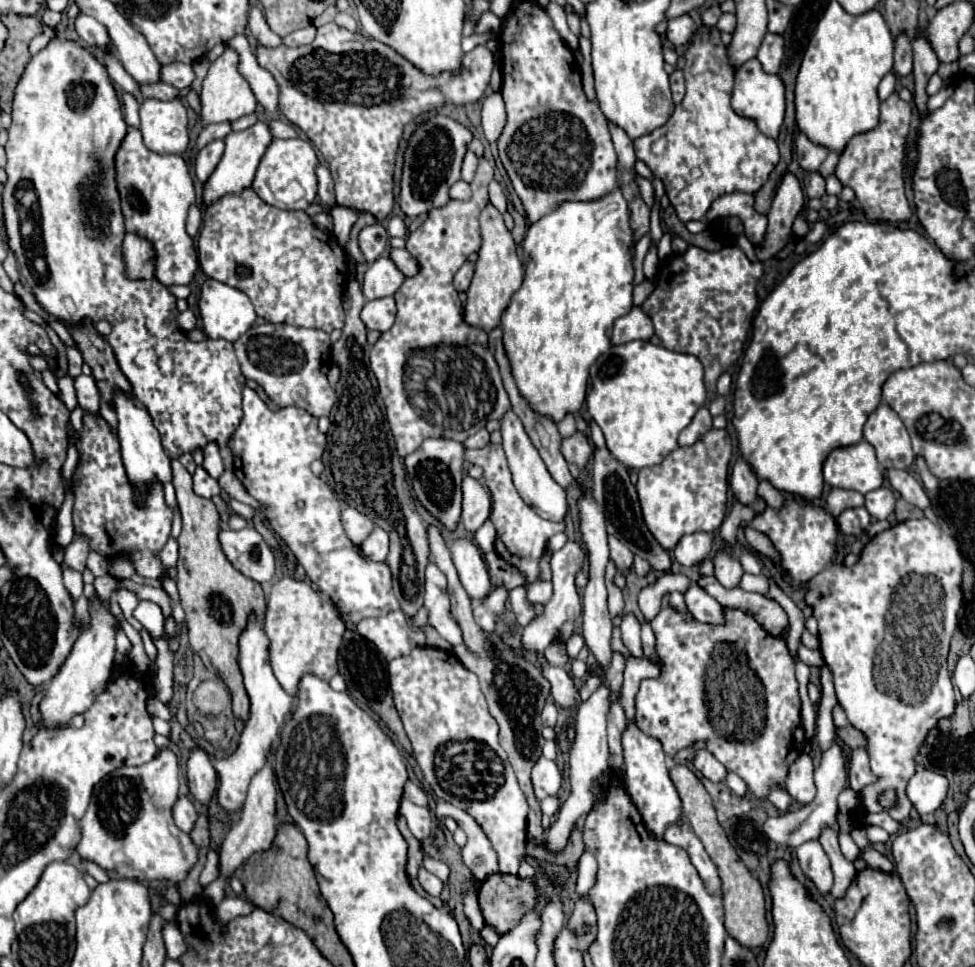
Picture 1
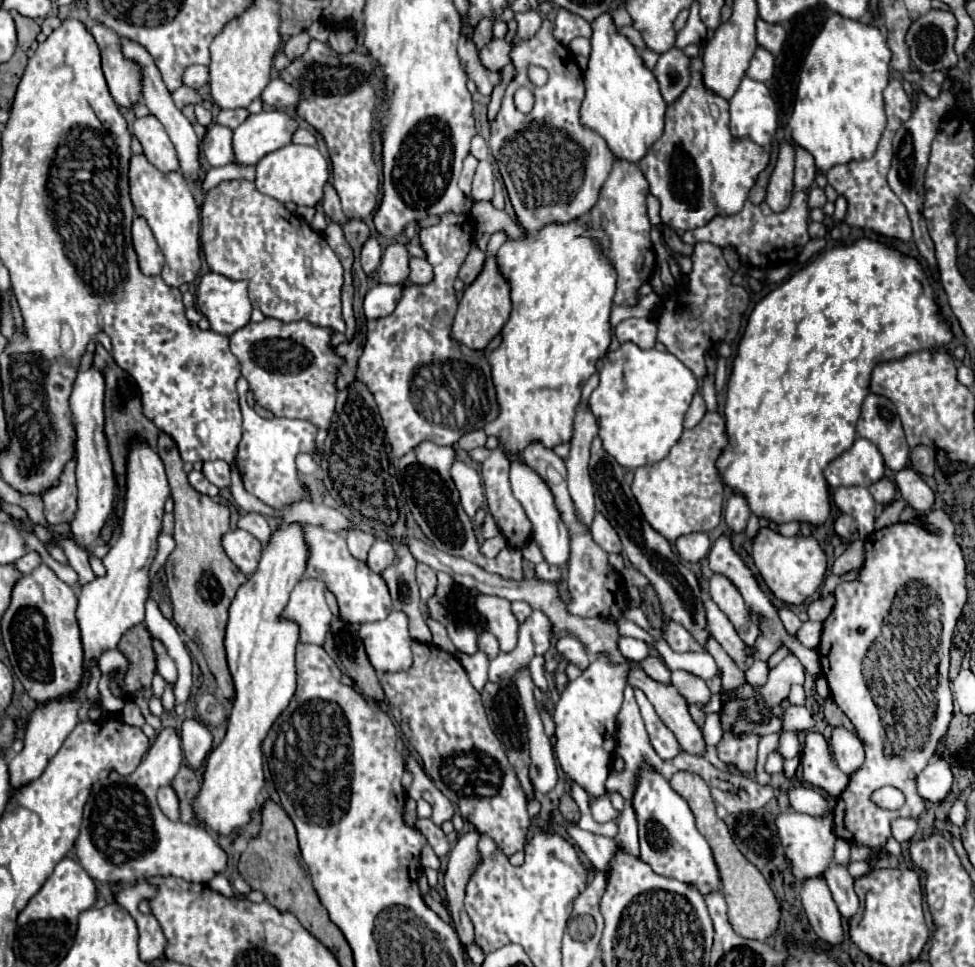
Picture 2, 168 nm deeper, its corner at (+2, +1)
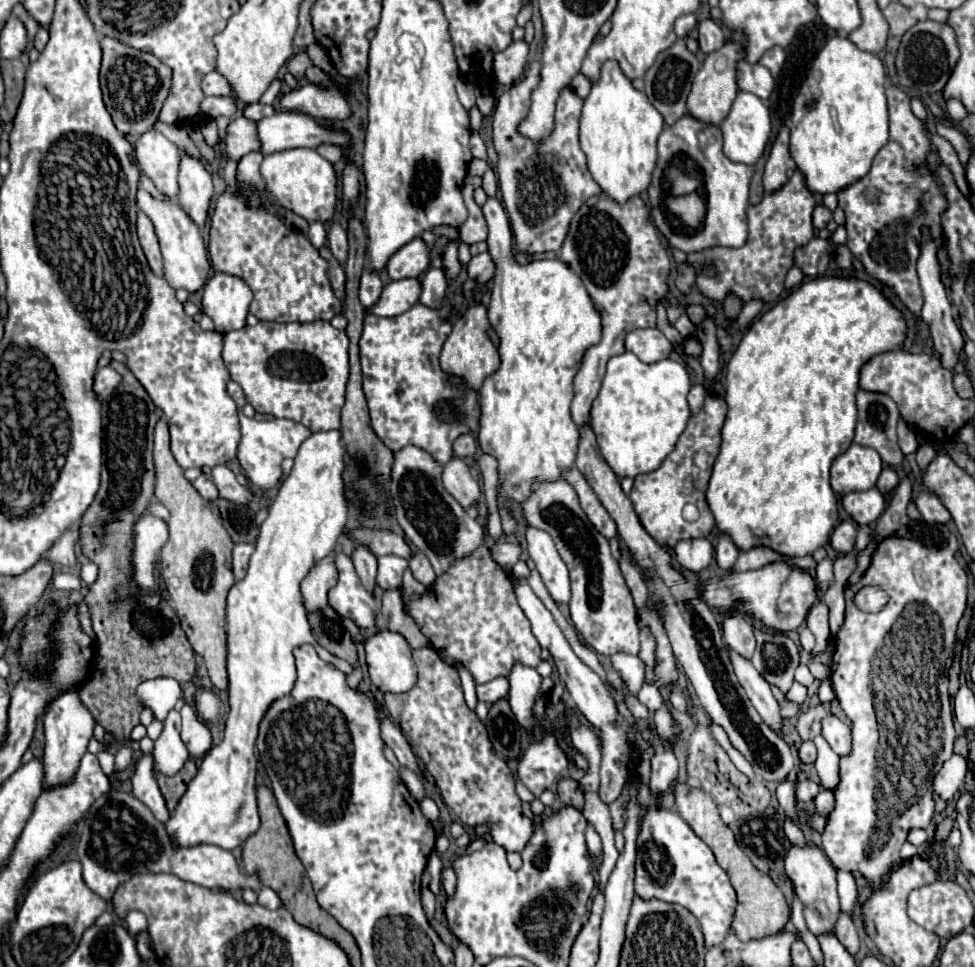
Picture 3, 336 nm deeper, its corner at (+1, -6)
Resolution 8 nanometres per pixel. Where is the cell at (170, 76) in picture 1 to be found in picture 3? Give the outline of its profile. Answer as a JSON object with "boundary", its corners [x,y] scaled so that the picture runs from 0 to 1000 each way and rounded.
{"boundary":[[[222,72],[209,79],[209,83],[207,83],[207,95],[211,99],[236,99],[238,97],[238,93],[234,91],[234,85]]]}

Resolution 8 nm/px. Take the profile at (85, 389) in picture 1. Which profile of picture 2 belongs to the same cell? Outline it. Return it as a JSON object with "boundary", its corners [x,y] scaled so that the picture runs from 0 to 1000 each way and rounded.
{"boundary":[[[102,382],[83,384],[77,392],[75,406],[71,413],[77,442],[79,442],[79,504],[81,504],[81,526],[73,541],[73,549],[77,551],[77,557],[83,566],[95,564],[102,557],[102,551],[112,537],[116,528],[116,516],[118,516],[118,495],[116,495],[116,481],[110,466],[110,456],[106,448],[106,406],[108,406],[108,392]]]}

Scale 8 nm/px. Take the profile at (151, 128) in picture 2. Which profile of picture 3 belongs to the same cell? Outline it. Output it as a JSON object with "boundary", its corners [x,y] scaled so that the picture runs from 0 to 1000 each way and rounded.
{"boundary":[[[162,134],[148,137],[139,149],[139,170],[146,180],[150,180],[160,194],[172,203],[183,203],[183,153]]]}

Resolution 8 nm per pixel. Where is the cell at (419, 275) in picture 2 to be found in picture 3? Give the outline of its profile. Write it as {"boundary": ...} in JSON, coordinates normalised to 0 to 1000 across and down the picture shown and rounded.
{"boundary":[[[439,277],[435,281],[435,285],[431,287],[431,294],[433,294],[431,312],[435,316],[449,319],[457,306],[457,298],[459,298],[459,290],[457,290],[455,281],[451,277]]]}

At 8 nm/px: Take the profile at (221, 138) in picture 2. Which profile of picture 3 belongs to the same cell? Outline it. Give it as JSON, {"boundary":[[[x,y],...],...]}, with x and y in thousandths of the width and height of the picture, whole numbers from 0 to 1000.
{"boundary":[[[250,120],[240,122],[232,132],[232,159],[234,165],[246,165],[258,155],[265,155],[263,145],[263,126],[252,124]]]}

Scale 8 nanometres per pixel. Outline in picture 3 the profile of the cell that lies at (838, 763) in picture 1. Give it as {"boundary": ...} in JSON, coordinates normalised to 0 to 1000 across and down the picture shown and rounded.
{"boundary":[[[837,873],[827,875],[810,875],[808,885],[804,889],[804,898],[808,908],[814,914],[814,922],[825,935],[825,949],[829,956],[829,962],[833,966],[849,964],[857,956],[857,947],[862,943],[859,925],[857,925],[857,898],[851,891],[851,887],[845,883],[845,879]]]}

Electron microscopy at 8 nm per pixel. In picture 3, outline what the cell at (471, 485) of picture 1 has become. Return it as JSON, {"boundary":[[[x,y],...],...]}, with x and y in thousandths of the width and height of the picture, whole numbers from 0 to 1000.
{"boundary":[[[464,474],[457,482],[455,482],[455,490],[453,490],[453,498],[455,505],[476,523],[486,523],[492,515],[492,501],[482,492],[482,486],[476,478],[472,478],[472,474]]]}

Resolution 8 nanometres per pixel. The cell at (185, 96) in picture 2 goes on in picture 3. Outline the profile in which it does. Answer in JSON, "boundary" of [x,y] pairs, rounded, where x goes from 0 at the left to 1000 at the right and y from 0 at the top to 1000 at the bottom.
{"boundary":[[[222,99],[222,101],[209,101],[205,105],[205,114],[211,118],[211,120],[238,120],[242,116],[242,103],[240,101],[232,101],[232,99]]]}

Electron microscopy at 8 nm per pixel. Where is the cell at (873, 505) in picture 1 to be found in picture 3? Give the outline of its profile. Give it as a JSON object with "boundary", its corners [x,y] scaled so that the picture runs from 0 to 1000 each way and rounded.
{"boundary":[[[907,484],[907,488],[903,490],[901,498],[898,498],[898,505],[903,507],[903,511],[907,513],[913,513],[917,509],[917,505],[921,503],[921,490],[915,486],[915,484]]]}

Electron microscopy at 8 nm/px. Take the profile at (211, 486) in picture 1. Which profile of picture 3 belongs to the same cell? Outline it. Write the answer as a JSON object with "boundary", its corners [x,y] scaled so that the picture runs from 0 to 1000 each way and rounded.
{"boundary":[[[205,490],[201,496],[199,496],[199,505],[203,507],[203,511],[211,517],[222,517],[224,515],[224,507],[219,503],[219,498],[215,496],[213,490]]]}

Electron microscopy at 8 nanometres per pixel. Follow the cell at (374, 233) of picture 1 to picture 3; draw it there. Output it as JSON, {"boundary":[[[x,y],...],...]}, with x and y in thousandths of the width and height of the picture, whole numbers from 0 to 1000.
{"boundary":[[[379,275],[373,277],[373,283],[371,283],[371,292],[369,292],[369,312],[373,316],[382,316],[388,306],[392,302],[392,290],[388,285],[388,281],[384,281]]]}

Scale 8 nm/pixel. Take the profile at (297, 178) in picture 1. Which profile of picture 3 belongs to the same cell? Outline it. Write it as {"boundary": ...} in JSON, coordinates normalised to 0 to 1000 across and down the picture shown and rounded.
{"boundary":[[[302,153],[283,157],[271,163],[267,172],[267,180],[273,188],[275,199],[279,205],[293,217],[299,217],[302,221],[320,228],[341,228],[343,215],[345,215],[345,180],[336,165],[332,165],[324,155],[320,153]]]}

